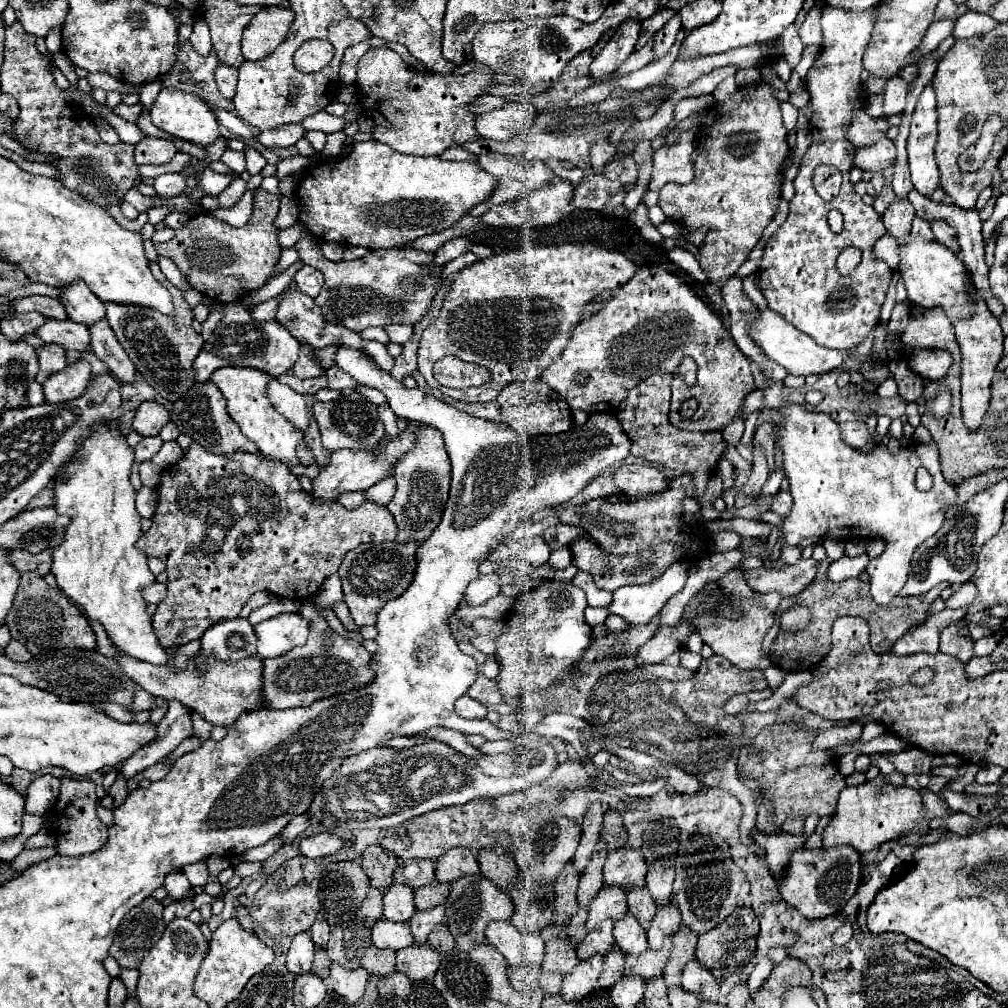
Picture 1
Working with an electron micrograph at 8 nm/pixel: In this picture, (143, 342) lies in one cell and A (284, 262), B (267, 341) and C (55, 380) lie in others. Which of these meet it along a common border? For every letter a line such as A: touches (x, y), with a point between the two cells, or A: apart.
A: apart
B: touches (193, 360)
C: apart

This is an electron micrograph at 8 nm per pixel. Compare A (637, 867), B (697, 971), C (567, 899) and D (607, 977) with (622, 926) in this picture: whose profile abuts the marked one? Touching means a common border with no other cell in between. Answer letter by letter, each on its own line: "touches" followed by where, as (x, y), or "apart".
A: apart
B: apart
C: apart
D: touches (620, 949)

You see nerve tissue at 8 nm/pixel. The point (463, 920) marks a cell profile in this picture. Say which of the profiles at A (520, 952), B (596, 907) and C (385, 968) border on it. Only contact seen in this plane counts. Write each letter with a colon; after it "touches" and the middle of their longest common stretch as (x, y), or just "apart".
A: touches (488, 923)
B: apart
C: apart

